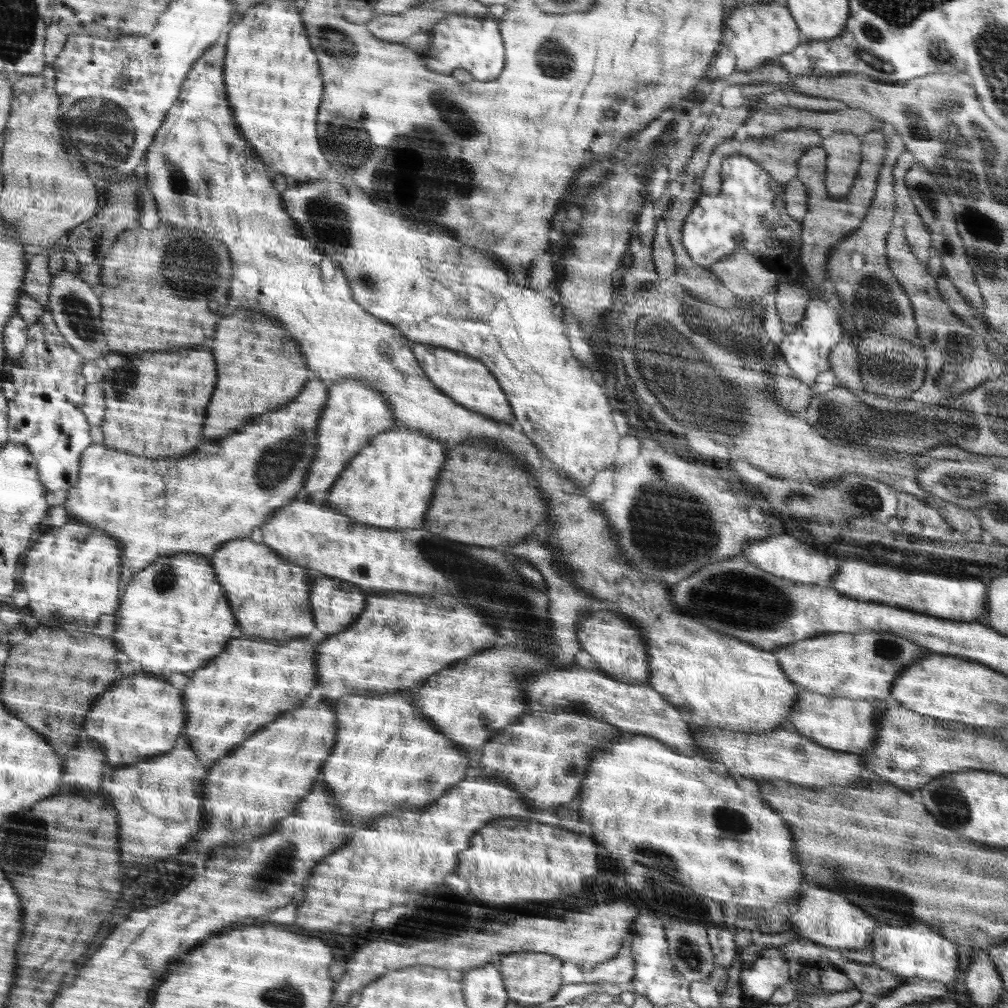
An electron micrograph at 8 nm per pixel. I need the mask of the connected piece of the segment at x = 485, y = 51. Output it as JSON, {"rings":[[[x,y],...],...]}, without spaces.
{"rings":[[[453,14],[440,19],[430,30],[432,36],[429,36],[428,54],[430,54],[430,70],[440,74],[451,75],[454,69],[464,69],[470,72],[476,81],[491,81],[502,74],[506,66],[506,46],[504,39],[500,38],[500,24],[496,18],[490,17],[489,20],[483,20],[480,17],[474,17],[464,14]]]}

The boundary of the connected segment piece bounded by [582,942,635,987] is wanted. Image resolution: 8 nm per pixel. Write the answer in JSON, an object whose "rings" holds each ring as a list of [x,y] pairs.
{"rings":[[[626,942],[622,952],[604,961],[600,966],[594,967],[591,971],[582,974],[584,982],[594,984],[594,982],[611,982],[628,987],[634,978],[635,960],[630,954],[629,942]]]}

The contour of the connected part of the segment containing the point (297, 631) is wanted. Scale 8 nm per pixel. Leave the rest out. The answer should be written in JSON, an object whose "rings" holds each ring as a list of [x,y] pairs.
{"rings":[[[238,539],[226,543],[220,550],[210,556],[213,566],[218,570],[221,583],[225,586],[229,600],[240,619],[241,636],[252,636],[266,640],[288,641],[307,636],[314,630],[312,607],[309,603],[309,586],[314,575],[305,567],[298,566],[284,559],[272,547],[265,543],[257,544],[250,539]]]}

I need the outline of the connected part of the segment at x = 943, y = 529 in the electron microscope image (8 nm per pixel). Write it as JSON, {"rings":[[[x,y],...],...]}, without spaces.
{"rings":[[[898,492],[898,497],[896,517],[901,524],[901,532],[924,538],[940,538],[951,530],[936,507],[912,494]]]}

